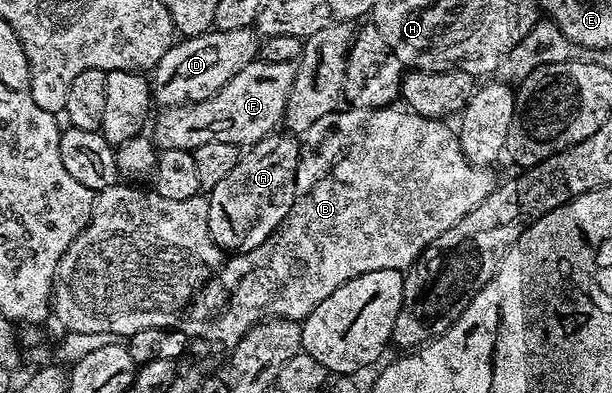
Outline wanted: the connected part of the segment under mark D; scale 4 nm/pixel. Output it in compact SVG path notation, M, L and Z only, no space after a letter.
M214 28L197 37L186 37L170 45L168 51L151 70L153 105L168 107L186 105L191 101L202 101L219 91L243 67L247 67L259 57L259 34L256 28L223 31Z

